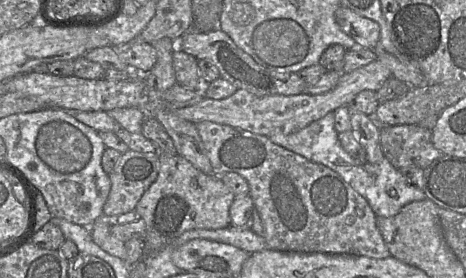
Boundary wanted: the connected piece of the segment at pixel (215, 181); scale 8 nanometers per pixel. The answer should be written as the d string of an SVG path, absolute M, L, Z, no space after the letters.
M159 154L157 178L135 207L146 226L144 256L158 253L188 230L229 226L229 209L234 198L235 194L219 175L203 173L178 154Z

